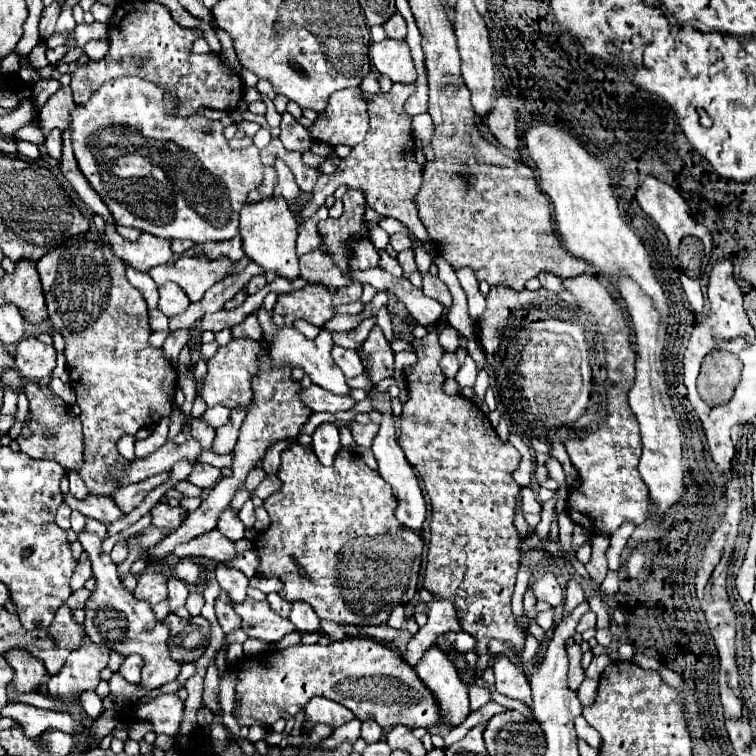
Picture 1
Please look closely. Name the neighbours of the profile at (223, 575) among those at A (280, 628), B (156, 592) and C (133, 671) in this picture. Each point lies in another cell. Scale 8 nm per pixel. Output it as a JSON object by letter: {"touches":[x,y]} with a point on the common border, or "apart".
{"A":{"touches":[238,602]},"B":"apart","C":"apart"}

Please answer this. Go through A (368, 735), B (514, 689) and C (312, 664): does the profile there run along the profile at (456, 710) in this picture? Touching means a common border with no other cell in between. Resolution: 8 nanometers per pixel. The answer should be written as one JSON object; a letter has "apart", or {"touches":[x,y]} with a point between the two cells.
{"A":"apart","B":"apart","C":{"touches":[430,693]}}

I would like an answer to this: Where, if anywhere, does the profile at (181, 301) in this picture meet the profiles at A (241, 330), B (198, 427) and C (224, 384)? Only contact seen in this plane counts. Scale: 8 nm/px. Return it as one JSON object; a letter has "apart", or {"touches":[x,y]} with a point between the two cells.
{"A":"apart","B":"apart","C":"apart"}

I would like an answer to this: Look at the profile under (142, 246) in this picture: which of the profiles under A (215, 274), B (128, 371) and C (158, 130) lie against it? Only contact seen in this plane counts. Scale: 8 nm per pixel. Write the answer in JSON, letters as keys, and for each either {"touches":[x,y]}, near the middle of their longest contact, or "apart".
{"A":{"touches":[156,266]},"B":{"touches":[112,250]},"C":{"touches":[157,236]}}

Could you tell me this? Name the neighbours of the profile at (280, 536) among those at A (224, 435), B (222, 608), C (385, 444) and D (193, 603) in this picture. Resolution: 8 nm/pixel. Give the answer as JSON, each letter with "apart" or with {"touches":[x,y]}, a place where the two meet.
{"A":"apart","B":"apart","C":{"touches":[397,504]},"D":"apart"}

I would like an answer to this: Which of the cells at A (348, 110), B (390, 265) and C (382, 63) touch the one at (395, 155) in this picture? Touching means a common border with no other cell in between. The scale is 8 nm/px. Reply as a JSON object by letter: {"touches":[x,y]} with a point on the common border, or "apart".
{"A":{"touches":[368,126]},"B":"apart","C":{"touches":[404,83]}}

